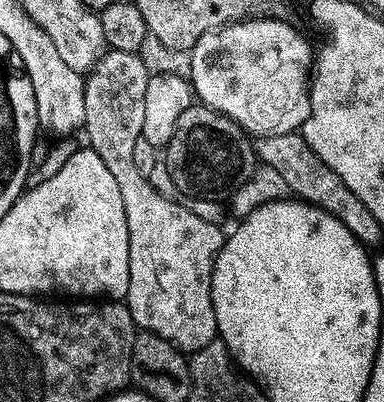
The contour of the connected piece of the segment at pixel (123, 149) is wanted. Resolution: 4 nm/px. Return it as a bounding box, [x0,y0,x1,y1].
[84,51,226,354]

